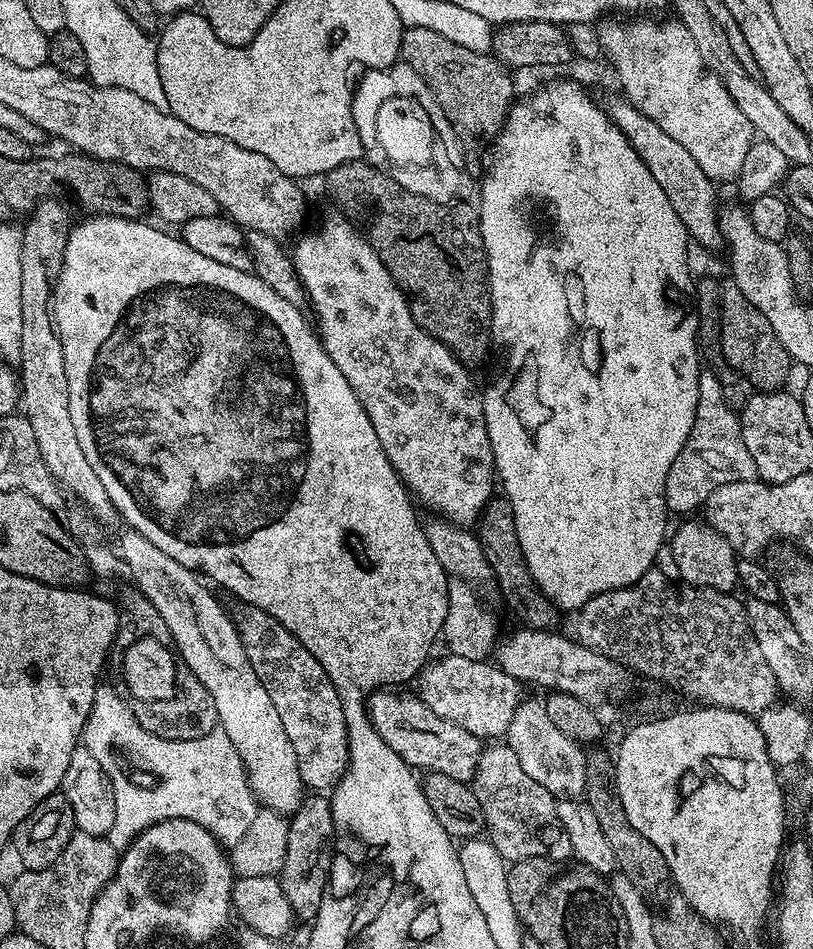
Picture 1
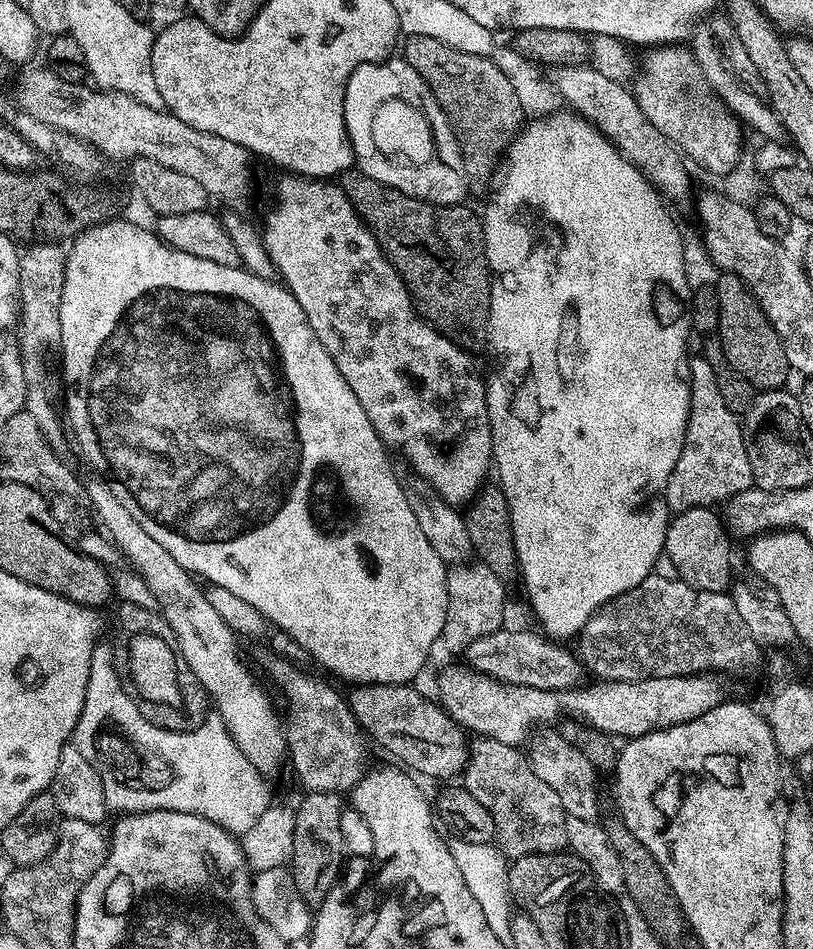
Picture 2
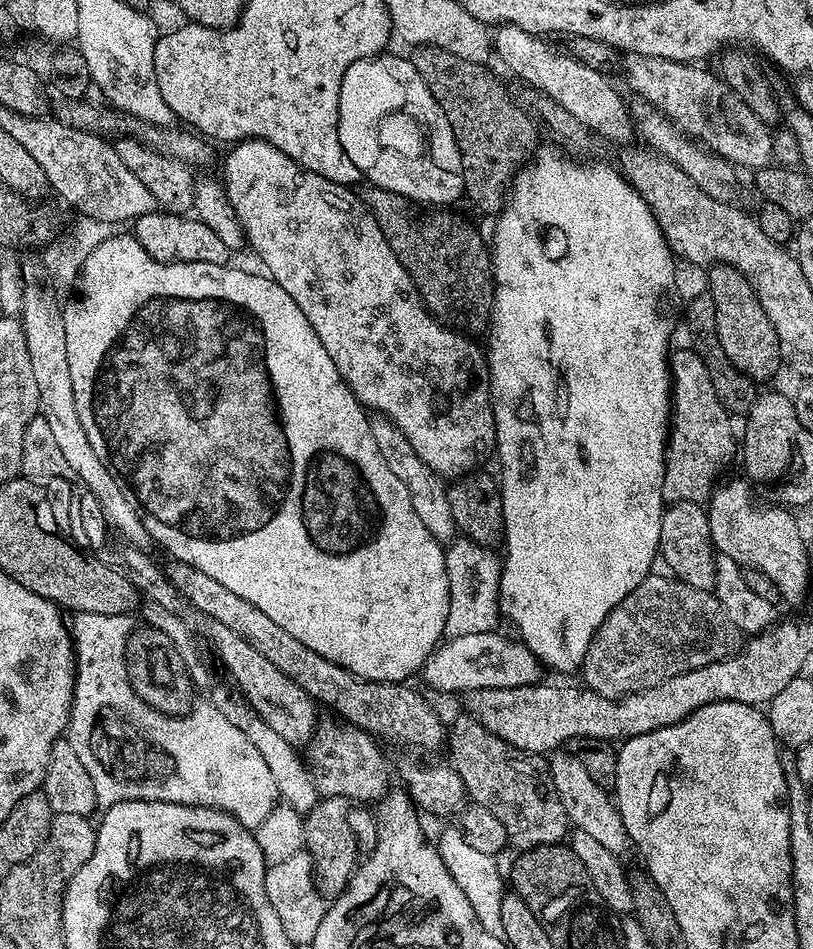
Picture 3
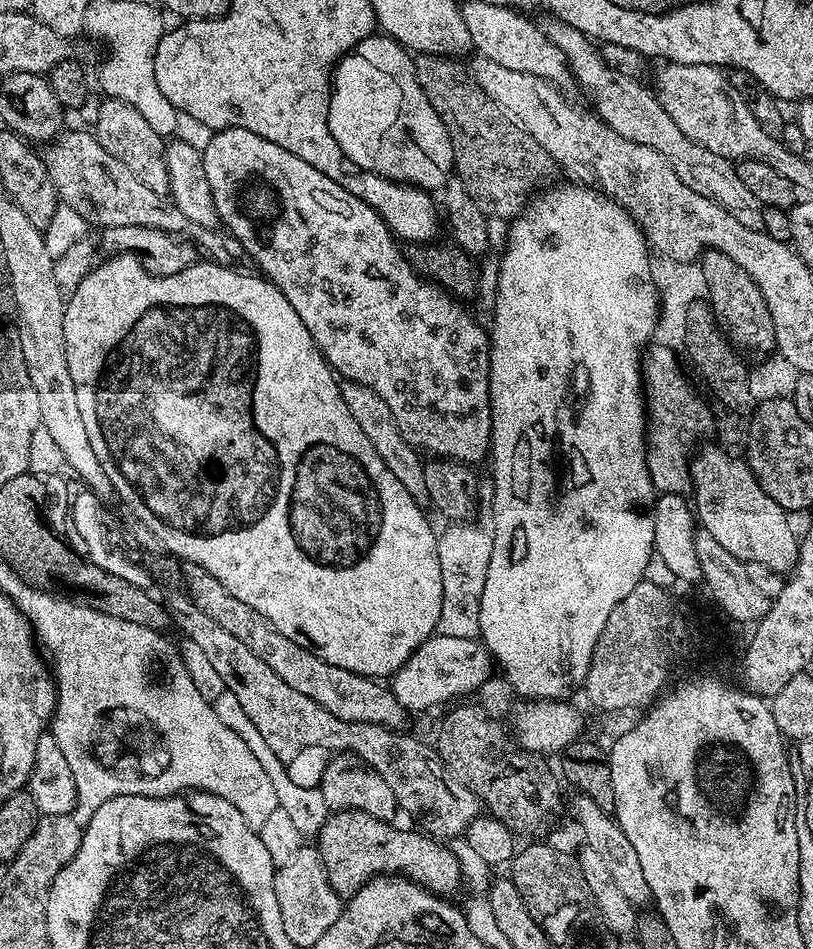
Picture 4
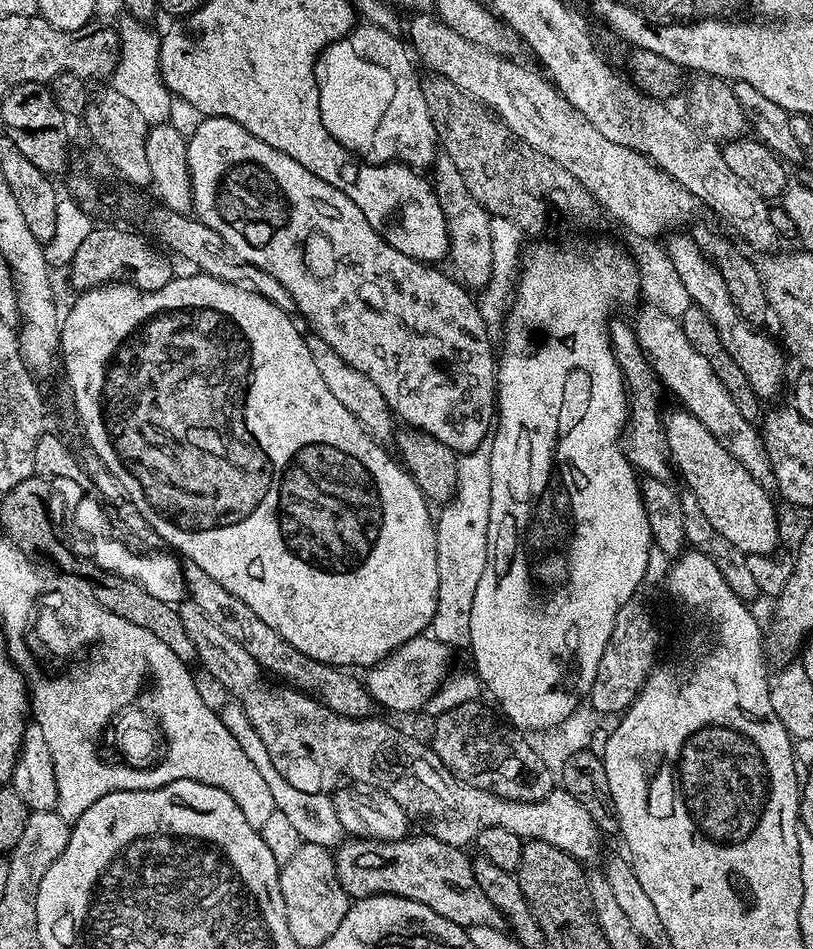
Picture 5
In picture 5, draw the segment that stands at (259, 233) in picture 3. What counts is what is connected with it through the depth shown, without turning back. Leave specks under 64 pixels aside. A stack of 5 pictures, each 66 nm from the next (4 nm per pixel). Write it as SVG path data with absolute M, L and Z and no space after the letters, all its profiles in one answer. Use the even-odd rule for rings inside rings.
M206 116L199 122L201 124L193 130L192 136L190 132L187 137L188 173L192 183L192 212L196 219L201 220L206 226L210 226L210 230L214 230L214 234L222 234L226 246L230 246L230 250L234 250L238 260L250 262L254 266L258 266L258 270L266 270L266 274L274 274L274 278L278 278L278 282L282 282L282 286L286 286L286 290L290 290L290 298L294 298L296 303L296 312L304 315L304 320L312 327L311 331L314 335L322 338L322 342L326 342L326 346L330 346L330 350L334 350L334 354L338 354L338 358L342 358L344 362L350 362L350 366L354 366L354 370L366 374L366 378L370 378L370 382L374 382L374 386L378 386L378 390L382 390L382 398L386 398L393 417L400 419L401 416L404 419L401 421L407 427L417 428L438 438L438 442L450 446L450 450L454 450L458 454L472 452L479 444L485 443L494 424L498 360L494 355L494 342L486 334L480 305L474 299L473 293L447 271L445 271L446 273L439 272L436 269L439 267L429 266L425 261L410 258L406 254L402 254L402 250L394 250L394 246L390 246L390 242L383 240L379 232L374 230L374 226L370 226L370 222L366 222L366 214L362 214L362 210L358 210L358 206L354 206L354 202L350 202L350 198L346 198L346 194L342 194L342 190L330 186L330 182L322 182L322 178L318 178L318 174L310 174L310 170L306 170L306 166L294 162L294 158L290 158L290 154L282 154L282 150L274 150L274 146L262 142L262 138L254 138L254 134L250 134L250 130L246 130L246 126L221 116Z

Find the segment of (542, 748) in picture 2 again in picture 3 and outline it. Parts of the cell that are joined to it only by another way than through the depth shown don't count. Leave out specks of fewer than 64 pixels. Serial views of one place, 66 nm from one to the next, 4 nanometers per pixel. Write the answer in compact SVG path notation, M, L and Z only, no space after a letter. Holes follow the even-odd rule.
M560 750L552 758L552 761L547 761L546 771L558 790L558 798L562 798L562 806L568 815L569 825L575 831L590 834L590 838L602 842L602 846L606 846L606 850L610 850L618 857L623 857L624 851L630 848L630 841L613 797L601 784L594 782L590 778L590 774L586 774L586 768L582 766L582 762L578 762L578 758L574 758L571 752Z

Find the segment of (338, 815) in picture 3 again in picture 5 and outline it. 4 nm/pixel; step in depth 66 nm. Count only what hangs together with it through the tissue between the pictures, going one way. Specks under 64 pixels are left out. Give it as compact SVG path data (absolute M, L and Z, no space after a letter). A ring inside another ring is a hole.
M427 834L419 835L403 840L345 839L335 849L334 855L338 882L344 887L349 898L357 901L367 896L401 896L414 902L422 902L422 906L430 906L434 914L442 914L442 918L462 925L465 930L478 926L503 929L503 914L498 910L498 906L494 906L494 902L490 902L490 898L486 898L486 890L482 890L482 886L478 886L478 878L474 878L473 857L467 856L463 847L447 844Z

